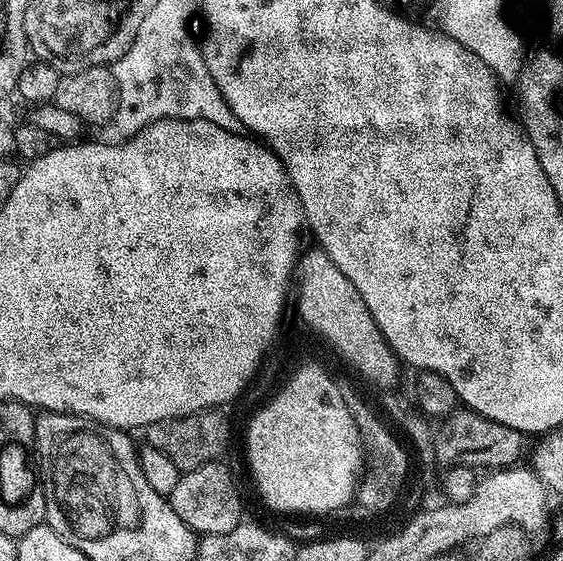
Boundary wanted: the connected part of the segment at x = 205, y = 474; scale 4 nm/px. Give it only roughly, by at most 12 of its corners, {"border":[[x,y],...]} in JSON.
{"border":[[221,462],[182,474],[170,508],[199,536],[243,522]]}

